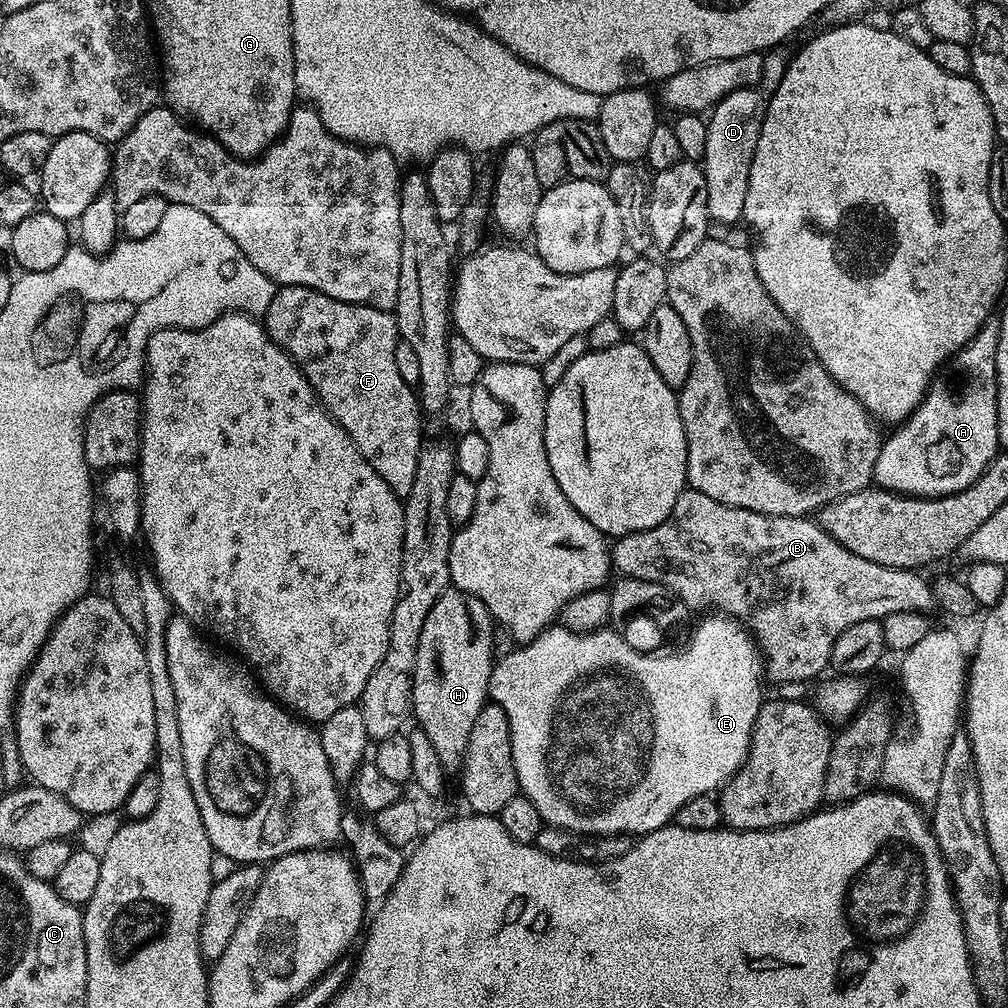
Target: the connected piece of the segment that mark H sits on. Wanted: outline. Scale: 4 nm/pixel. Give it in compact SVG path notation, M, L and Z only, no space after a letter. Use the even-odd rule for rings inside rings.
M449 586L434 602L434 610L426 614L422 638L418 642L418 658L412 671L412 710L415 723L434 742L438 758L445 769L463 765L466 742L474 718L489 699L488 683L494 663L492 633L494 621L486 606L468 592Z

